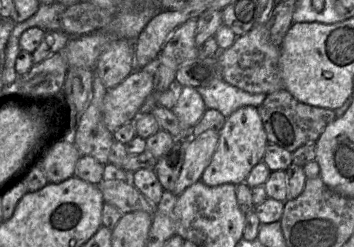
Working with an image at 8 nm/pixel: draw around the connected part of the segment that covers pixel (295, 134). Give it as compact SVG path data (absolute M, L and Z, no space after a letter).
M286 89L267 94L263 103L257 109L268 142L291 153L303 145L315 143L325 127L336 119L334 110L301 103Z

